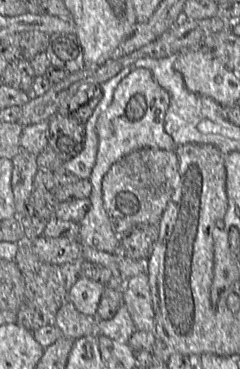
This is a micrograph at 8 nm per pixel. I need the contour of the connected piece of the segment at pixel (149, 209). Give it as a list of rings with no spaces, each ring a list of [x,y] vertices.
[[[145,147],[123,156],[110,167],[102,181],[102,198],[108,217],[132,224],[159,224],[176,188],[177,176],[175,151]]]

